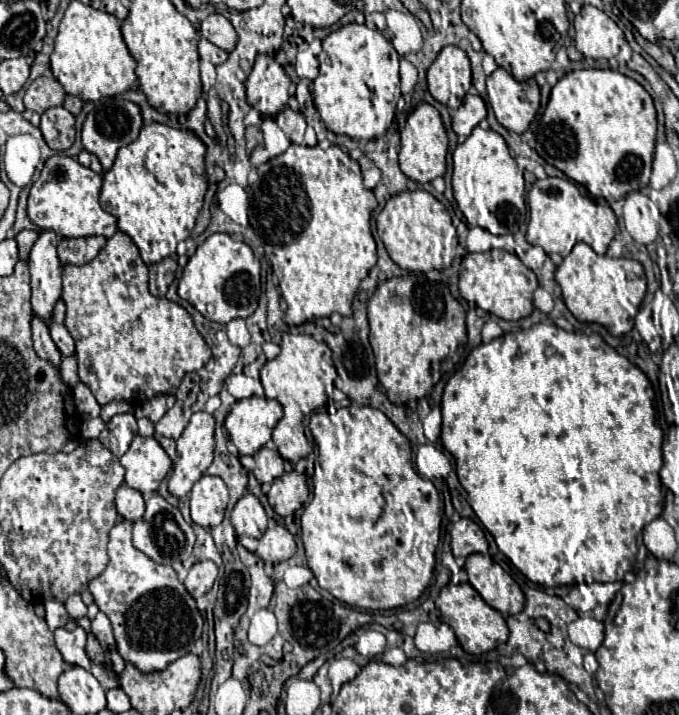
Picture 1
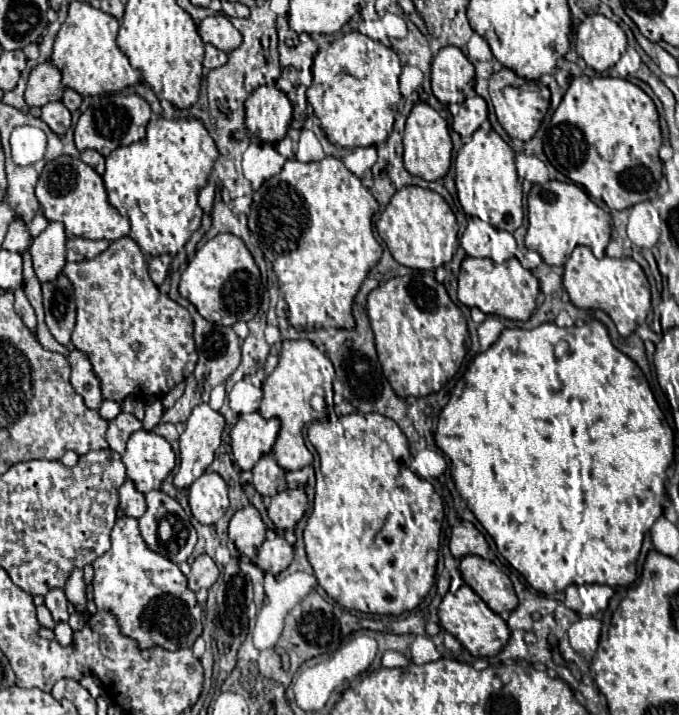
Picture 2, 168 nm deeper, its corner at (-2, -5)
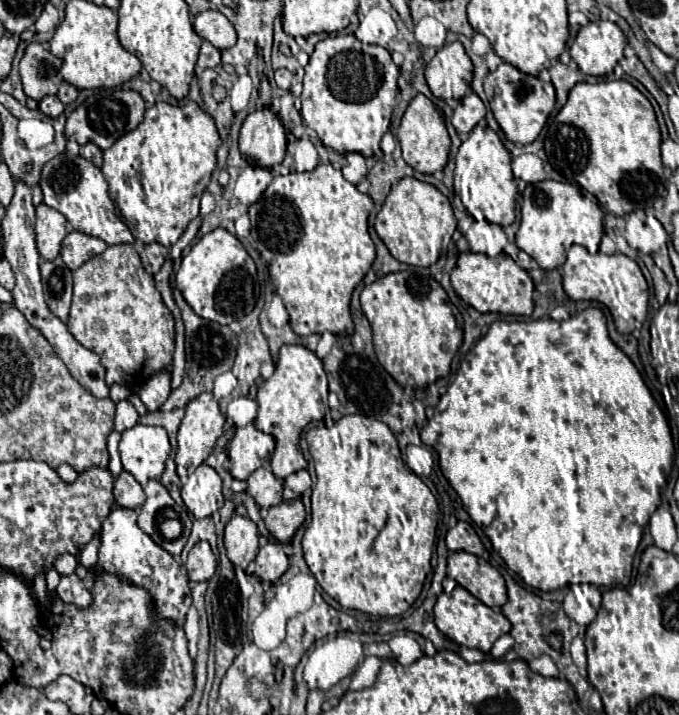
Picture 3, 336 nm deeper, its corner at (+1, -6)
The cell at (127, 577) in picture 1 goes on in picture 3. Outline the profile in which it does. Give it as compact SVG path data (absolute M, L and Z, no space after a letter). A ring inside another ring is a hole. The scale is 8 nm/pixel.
M117 507L107 515L101 529L101 547L99 547L99 569L119 575L121 579L129 579L131 583L147 589L155 599L155 609L161 617L183 625L187 609L191 605L191 589L189 579L181 571L181 565L147 533L143 533L137 525L137 511Z

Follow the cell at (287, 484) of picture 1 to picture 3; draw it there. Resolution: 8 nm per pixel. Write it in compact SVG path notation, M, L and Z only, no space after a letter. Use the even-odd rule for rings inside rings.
M299 499L289 501L289 503L283 501L275 507L271 507L265 517L265 525L267 525L269 533L279 543L291 541L291 537L295 535L295 531L301 527L303 521L305 521L305 509Z

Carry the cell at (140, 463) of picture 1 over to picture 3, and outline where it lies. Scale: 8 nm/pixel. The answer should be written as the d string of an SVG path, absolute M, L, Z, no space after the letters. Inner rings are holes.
M135 425L123 431L119 443L119 455L123 469L129 471L141 485L149 479L159 479L165 461L171 453L167 431L163 427Z

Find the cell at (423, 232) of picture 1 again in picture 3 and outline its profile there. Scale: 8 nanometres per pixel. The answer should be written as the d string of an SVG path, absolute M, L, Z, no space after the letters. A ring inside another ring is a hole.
M403 177L391 187L381 211L375 219L375 231L389 249L389 253L407 265L429 267L447 249L451 235L457 229L453 207L449 199L431 183L419 181L415 177Z

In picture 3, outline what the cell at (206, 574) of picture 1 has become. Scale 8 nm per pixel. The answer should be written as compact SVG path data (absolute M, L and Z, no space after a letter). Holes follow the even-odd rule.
M199 541L193 545L185 567L187 567L191 581L207 581L215 573L217 559L215 559L207 541Z

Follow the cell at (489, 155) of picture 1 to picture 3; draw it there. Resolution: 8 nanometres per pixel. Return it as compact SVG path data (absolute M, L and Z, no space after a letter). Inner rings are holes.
M481 121L461 143L457 151L457 165L454 169L453 188L461 197L467 213L476 222L491 221L495 225L507 227L515 221L515 197L517 185L511 173L511 153L501 143L499 135Z

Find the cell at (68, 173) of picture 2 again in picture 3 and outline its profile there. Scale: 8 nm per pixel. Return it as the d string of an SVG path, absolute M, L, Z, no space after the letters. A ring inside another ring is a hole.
M61 153L53 157L43 167L41 175L41 189L43 189L43 201L63 213L67 221L73 225L73 229L87 233L91 237L103 239L107 245L115 243L133 243L133 235L129 227L117 217L115 205L107 191L107 181L99 167L95 167L91 161L83 159L81 155Z

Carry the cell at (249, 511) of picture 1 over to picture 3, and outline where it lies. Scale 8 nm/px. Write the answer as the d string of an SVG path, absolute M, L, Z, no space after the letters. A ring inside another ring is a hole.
M233 515L225 527L225 547L231 563L235 567L247 569L259 547L257 525L249 517Z

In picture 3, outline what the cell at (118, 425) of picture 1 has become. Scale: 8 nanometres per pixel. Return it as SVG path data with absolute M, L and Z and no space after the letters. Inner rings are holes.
M119 401L117 403L117 415L115 415L115 431L123 431L129 429L137 423L139 415L135 411L135 407L129 401Z

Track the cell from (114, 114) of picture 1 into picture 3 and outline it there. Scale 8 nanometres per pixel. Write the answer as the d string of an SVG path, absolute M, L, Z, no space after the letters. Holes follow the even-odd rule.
M95 89L69 117L65 123L65 135L71 141L77 141L79 145L95 143L101 149L111 147L119 137L123 137L127 131L135 129L143 121L145 113L145 101L143 97L133 89Z

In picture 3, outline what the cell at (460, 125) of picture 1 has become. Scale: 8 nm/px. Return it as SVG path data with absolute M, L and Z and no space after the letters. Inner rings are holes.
M469 93L461 99L457 109L453 111L451 123L457 129L457 133L461 135L461 133L469 133L483 117L485 117L483 101L475 93Z

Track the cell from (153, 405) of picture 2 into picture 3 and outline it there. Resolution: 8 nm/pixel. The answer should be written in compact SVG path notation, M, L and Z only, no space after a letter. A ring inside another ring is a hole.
M161 369L159 373L155 373L155 377L149 377L137 391L137 395L147 405L149 411L159 409L169 397L169 393L171 393L171 371L167 369Z

